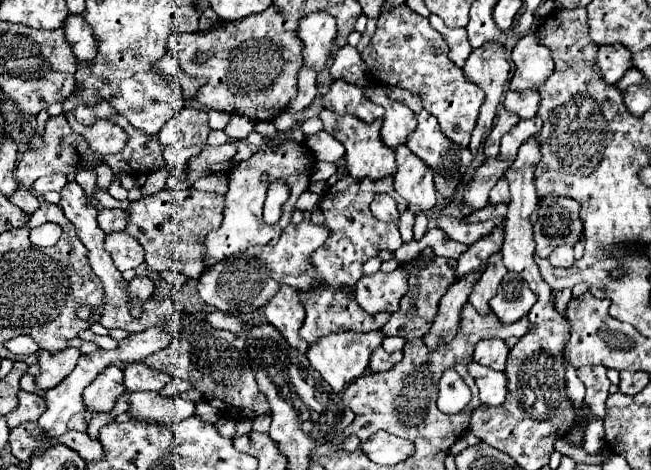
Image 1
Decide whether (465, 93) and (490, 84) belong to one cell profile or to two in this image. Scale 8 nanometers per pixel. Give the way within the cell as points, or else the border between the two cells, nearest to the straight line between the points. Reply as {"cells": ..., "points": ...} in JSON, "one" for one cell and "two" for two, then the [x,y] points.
{"cells":"two","points":[[463,69],[467,82],[479,86],[485,93],[484,102],[480,107],[480,114],[468,148]]}

